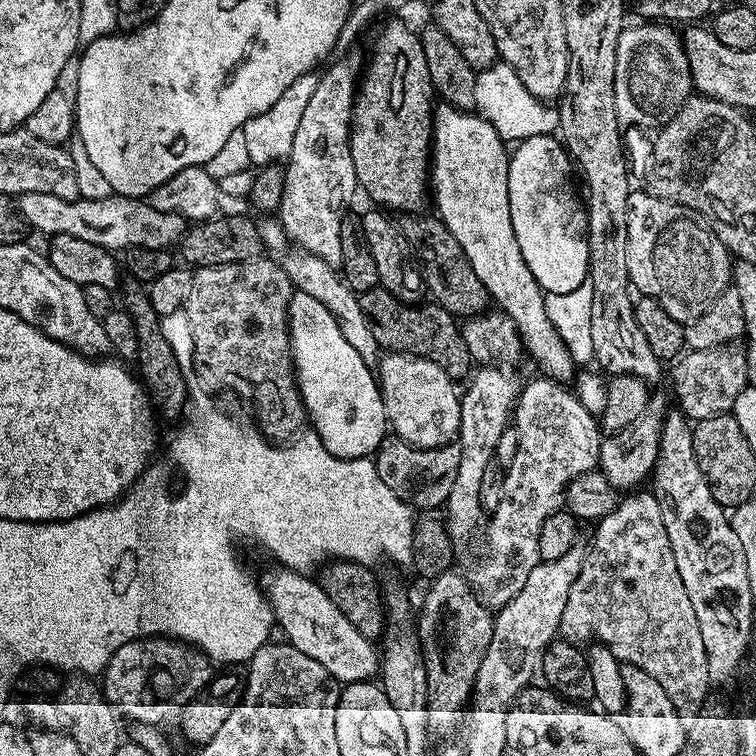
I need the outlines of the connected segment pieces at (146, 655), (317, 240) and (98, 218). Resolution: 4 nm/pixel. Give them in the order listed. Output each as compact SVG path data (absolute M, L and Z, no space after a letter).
M137 638L129 644L123 644L110 658L102 673L102 691L104 699L116 709L121 717L129 716L132 722L146 722L157 726L163 725L168 715L190 703L212 679L214 668L207 656L195 647L171 638Z
M345 55L337 64L329 63L319 77L286 159L284 193L278 209L278 219L289 241L333 266L342 262L342 222L352 195L358 192L354 158L350 158L350 125L362 60L360 64L359 58L352 55Z
M22 194L15 197L14 205L20 218L29 228L37 228L45 232L48 238L70 234L74 238L82 238L82 242L90 242L94 246L102 246L109 250L127 250L129 248L167 248L171 249L186 231L184 217L173 212L163 212L152 207L151 203L131 196L115 194L104 200L63 200L54 198L54 194Z

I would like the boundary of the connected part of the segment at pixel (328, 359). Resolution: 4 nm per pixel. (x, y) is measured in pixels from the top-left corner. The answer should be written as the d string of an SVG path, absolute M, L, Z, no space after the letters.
M295 291L292 295L288 336L304 408L326 450L343 460L373 455L388 434L388 423L379 381L371 365L362 361L354 346L342 336L330 310L305 292Z

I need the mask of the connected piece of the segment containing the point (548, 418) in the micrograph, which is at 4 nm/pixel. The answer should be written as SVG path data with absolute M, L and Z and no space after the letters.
M540 379L525 383L514 405L517 452L503 473L500 501L504 508L491 513L496 520L492 532L476 536L476 528L460 528L460 491L452 488L448 495L446 519L455 563L489 610L505 608L526 586L530 570L541 561L538 534L542 522L565 507L566 485L600 463L602 428L597 417L582 406L575 391L567 392L567 387L555 380Z

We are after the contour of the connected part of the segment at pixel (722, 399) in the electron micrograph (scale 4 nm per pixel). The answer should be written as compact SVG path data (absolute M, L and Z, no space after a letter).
M736 342L697 352L685 351L675 361L676 373L672 376L673 382L676 383L679 411L692 422L731 413L734 398L738 398L738 394L742 394L742 390L749 387L746 360L747 355L743 347Z

